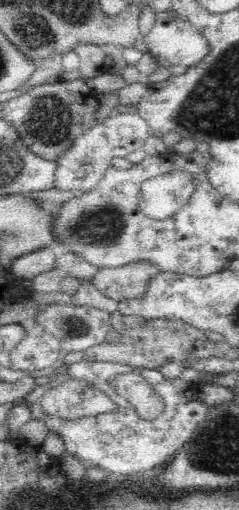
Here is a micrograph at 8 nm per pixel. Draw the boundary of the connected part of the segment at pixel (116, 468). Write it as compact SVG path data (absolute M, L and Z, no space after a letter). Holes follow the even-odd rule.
M86 361L73 363L64 375L39 381L25 397L32 420L44 421L50 431L62 437L65 451L78 458L86 468L101 467L117 479L132 477L138 471L157 471L164 466L191 438L196 426L205 419L210 409L198 400L198 385L192 385L181 378L168 379L158 368L146 369L146 381L165 401L165 411L154 420L144 420L136 414L133 405L118 395L107 382L121 374L142 373L141 367L130 367L123 363ZM64 380L86 380L103 391L116 404L115 411L89 417L64 420L50 417L41 408L41 397L50 387L62 384Z

